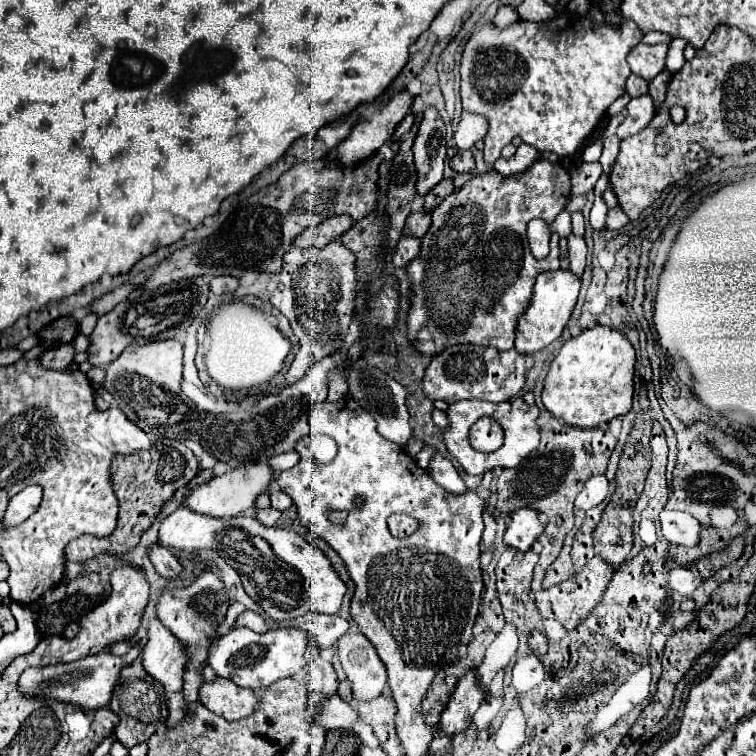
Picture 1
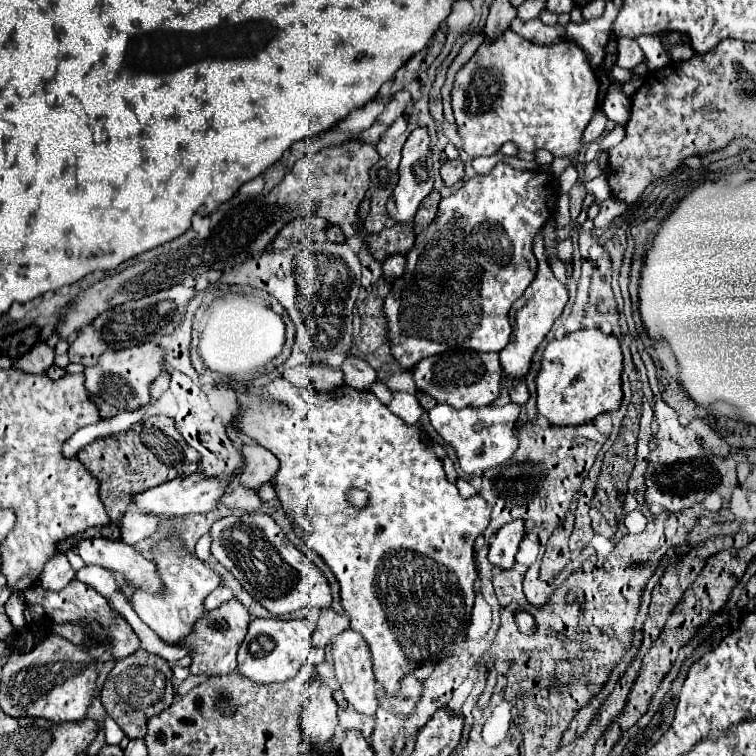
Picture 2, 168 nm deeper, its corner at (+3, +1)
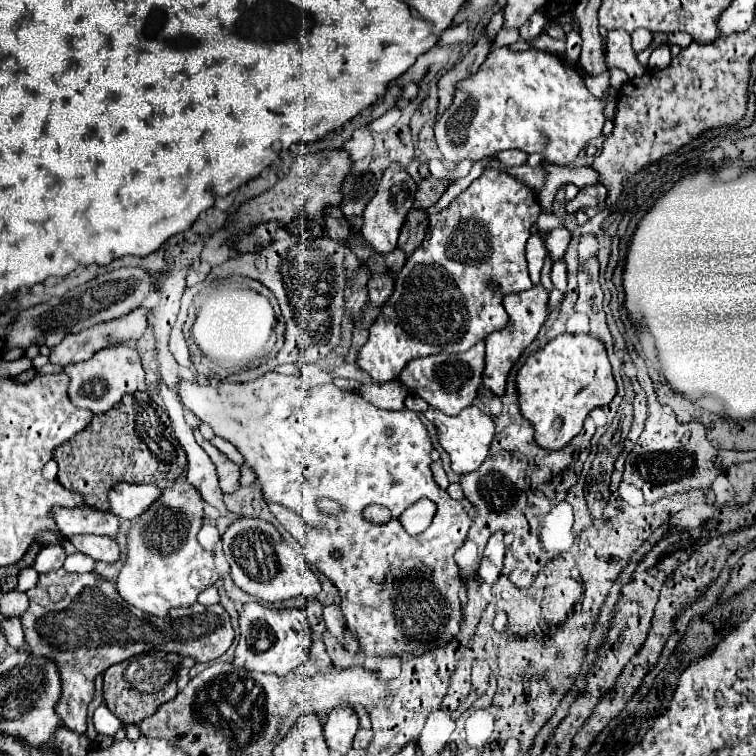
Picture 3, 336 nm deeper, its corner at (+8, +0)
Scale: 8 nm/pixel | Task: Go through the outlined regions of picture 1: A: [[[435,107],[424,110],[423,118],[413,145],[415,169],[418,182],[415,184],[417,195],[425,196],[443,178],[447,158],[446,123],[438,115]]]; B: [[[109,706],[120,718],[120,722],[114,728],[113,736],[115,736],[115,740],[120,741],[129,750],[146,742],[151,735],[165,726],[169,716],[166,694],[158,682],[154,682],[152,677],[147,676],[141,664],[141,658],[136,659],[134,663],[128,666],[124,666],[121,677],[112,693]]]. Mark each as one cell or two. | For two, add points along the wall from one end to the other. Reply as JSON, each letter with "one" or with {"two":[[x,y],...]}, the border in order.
{"A":"one","B":"one"}

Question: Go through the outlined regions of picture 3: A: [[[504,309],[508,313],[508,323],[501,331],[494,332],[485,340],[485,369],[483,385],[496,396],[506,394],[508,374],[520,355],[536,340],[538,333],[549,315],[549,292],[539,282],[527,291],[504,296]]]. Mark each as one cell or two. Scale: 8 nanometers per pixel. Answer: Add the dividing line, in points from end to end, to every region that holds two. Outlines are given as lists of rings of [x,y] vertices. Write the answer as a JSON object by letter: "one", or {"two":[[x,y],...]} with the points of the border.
{"A":"one"}

